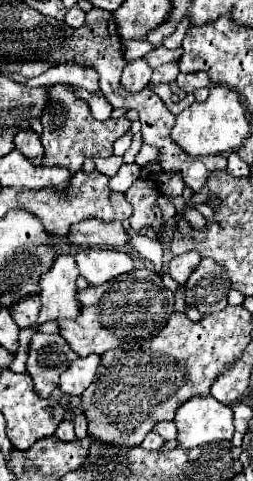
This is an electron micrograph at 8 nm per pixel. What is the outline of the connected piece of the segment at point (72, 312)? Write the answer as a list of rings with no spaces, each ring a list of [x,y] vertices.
[[[58,256],[52,270],[40,278],[40,316],[38,324],[62,320],[62,318],[76,318],[80,316],[80,302],[76,298],[76,278],[80,276],[74,256]]]

